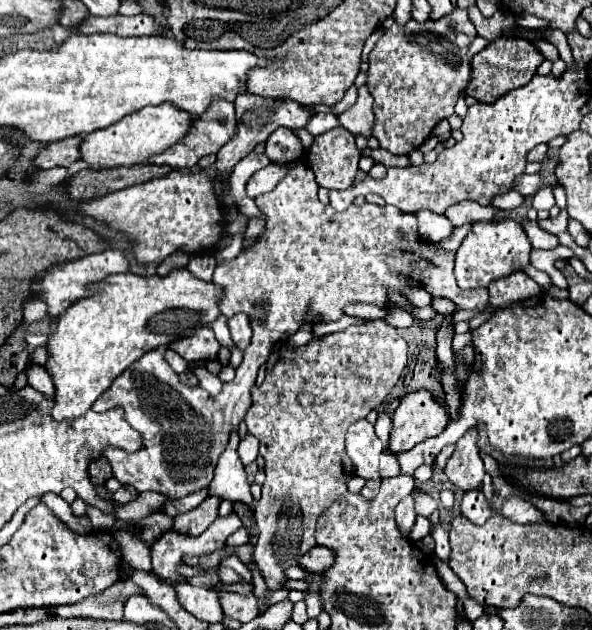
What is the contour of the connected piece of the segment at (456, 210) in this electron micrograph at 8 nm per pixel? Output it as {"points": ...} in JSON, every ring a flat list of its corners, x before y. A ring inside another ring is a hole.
{"points":[[470,200,462,202,462,204,454,204,446,210,446,216,452,220,452,224,456,226,462,226,466,222,480,222,480,220,494,220,496,214,500,210,494,208,494,206,480,206,480,204,474,204]]}

